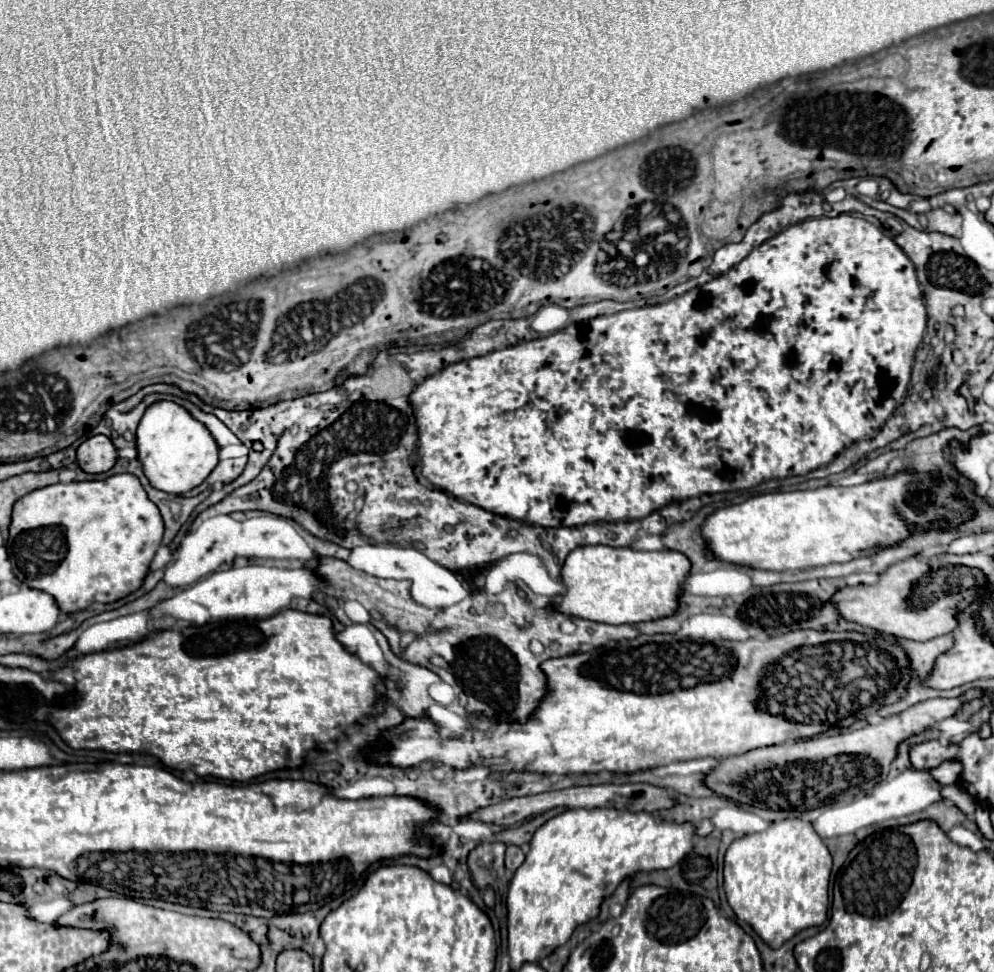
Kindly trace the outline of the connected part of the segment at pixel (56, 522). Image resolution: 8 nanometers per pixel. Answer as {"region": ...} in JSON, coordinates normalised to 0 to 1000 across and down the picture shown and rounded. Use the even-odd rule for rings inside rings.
{"region":[[[123,487],[113,489],[107,495],[56,497],[24,509],[14,517],[6,565],[12,587],[20,600],[50,610],[62,631],[78,631],[93,620],[113,620],[137,608],[161,563],[163,548],[165,538],[159,522],[147,511],[139,491]]]}

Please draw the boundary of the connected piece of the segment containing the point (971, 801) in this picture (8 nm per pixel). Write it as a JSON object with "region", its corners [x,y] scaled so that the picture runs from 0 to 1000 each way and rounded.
{"region":[[[960,806],[960,808],[954,808],[948,812],[948,820],[956,826],[960,826],[972,841],[978,841],[982,830],[984,830],[984,824],[966,808],[966,806]]]}

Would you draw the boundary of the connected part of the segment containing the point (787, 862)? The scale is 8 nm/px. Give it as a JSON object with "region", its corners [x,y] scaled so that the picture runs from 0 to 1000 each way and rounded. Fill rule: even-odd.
{"region":[[[789,843],[771,855],[740,863],[728,882],[728,917],[742,945],[748,945],[777,976],[833,943],[837,882],[815,845]]]}

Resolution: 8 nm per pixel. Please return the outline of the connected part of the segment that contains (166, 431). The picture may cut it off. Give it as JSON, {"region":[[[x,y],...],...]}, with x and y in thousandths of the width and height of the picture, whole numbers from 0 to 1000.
{"region":[[[161,413],[147,421],[137,443],[137,462],[151,499],[173,509],[183,509],[203,499],[219,478],[219,458],[209,441],[173,413]]]}

